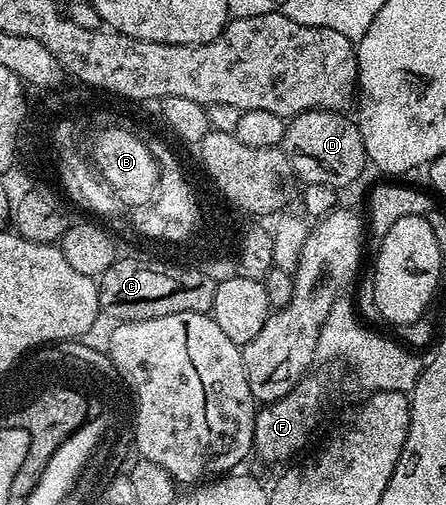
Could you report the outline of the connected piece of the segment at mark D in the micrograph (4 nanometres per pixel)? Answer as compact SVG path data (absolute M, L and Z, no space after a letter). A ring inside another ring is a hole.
M310 109L304 113L298 113L297 116L286 122L281 148L286 153L295 176L300 182L308 185L325 183L326 185L342 187L342 185L353 184L362 175L363 168L368 168L369 162L367 152L363 146L363 136L358 124L352 118L350 121L346 117L347 115L346 112L333 109Z

